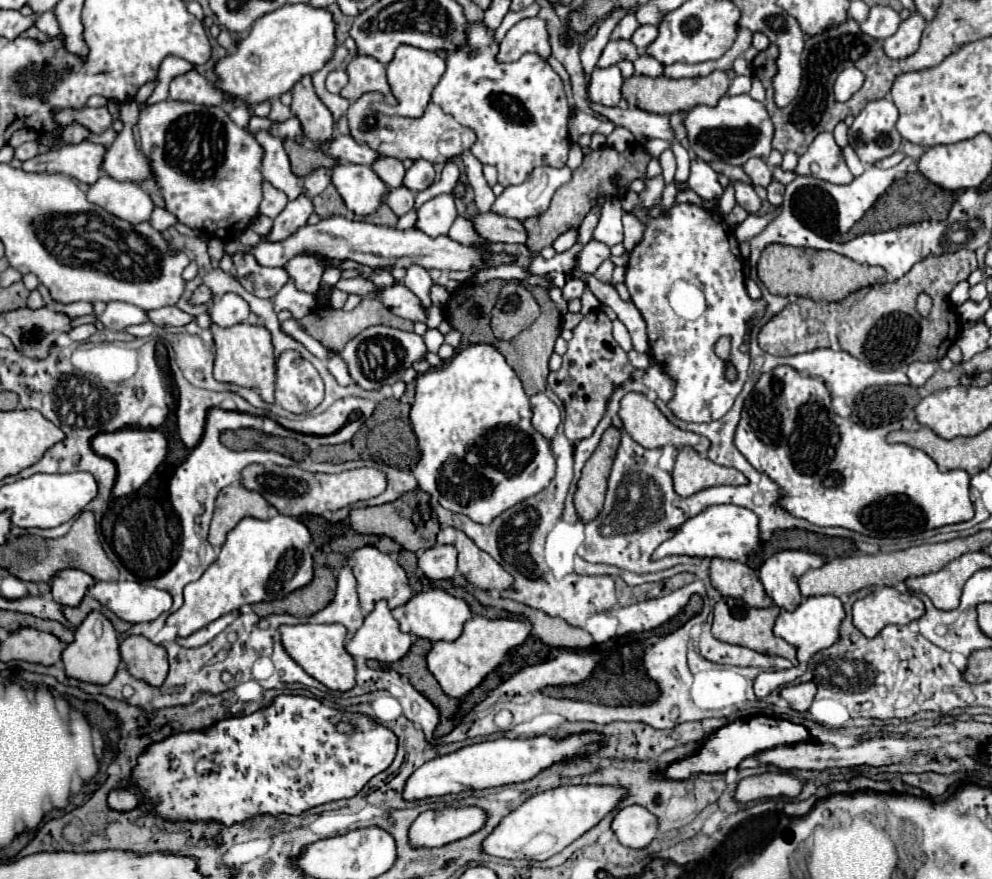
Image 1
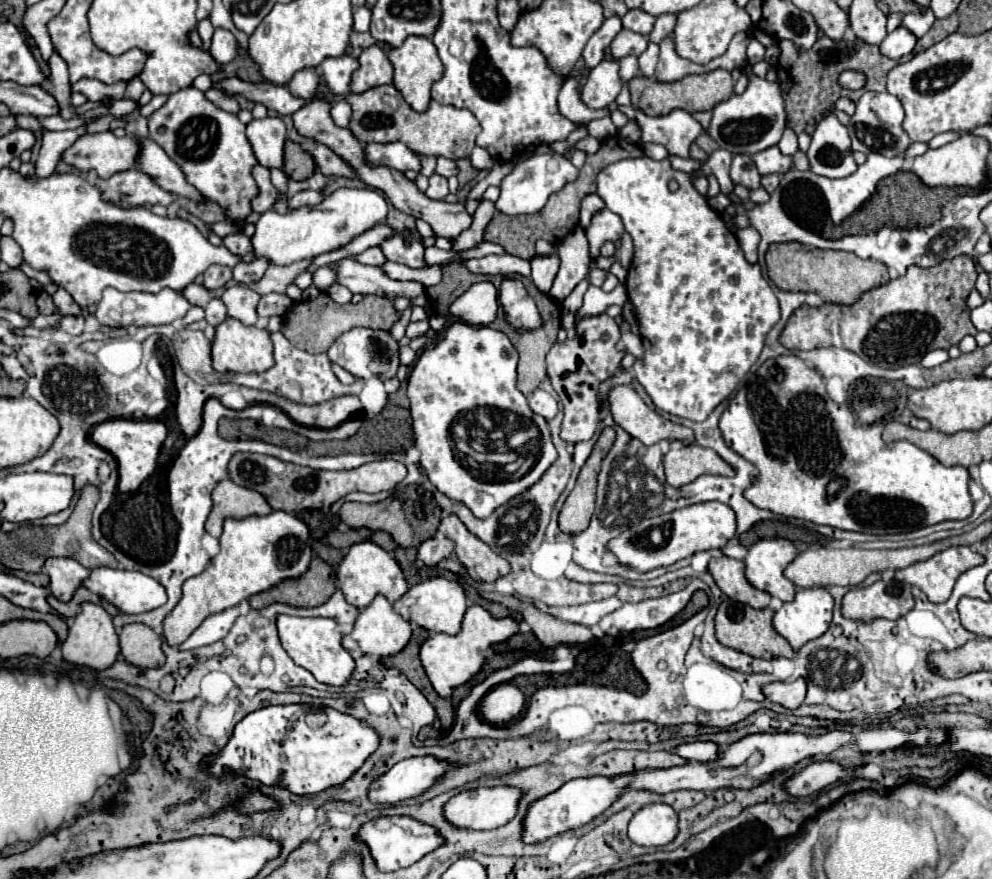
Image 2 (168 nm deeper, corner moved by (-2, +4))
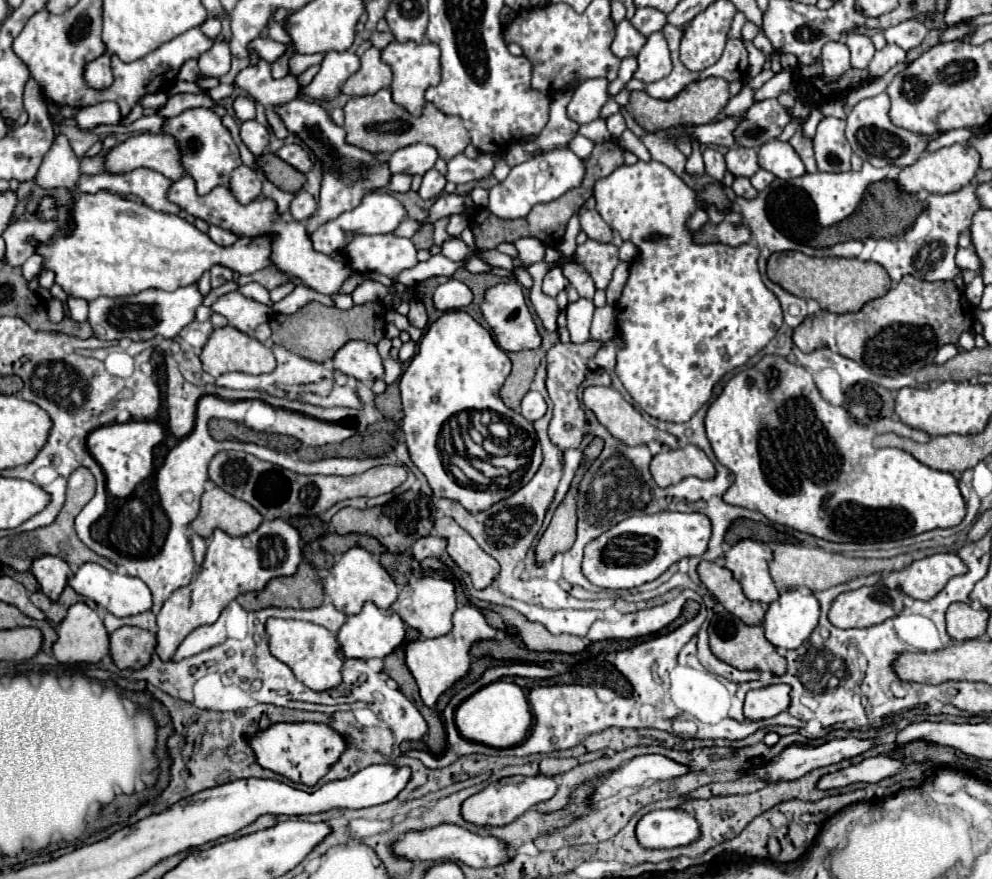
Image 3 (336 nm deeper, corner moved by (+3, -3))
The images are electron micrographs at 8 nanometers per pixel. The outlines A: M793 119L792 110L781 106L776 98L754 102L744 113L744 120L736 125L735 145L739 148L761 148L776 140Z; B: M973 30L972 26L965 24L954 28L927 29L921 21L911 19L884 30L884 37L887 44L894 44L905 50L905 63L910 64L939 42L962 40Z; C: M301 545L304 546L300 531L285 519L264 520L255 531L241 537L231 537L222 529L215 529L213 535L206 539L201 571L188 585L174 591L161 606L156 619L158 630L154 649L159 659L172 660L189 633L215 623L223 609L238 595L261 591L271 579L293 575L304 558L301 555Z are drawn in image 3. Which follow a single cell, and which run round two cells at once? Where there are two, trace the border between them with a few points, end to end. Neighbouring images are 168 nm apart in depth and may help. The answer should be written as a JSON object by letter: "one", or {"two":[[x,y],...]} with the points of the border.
{"A":"one","B":{"two":[[930,29],[917,46],[910,48],[906,52]]},"C":"one"}

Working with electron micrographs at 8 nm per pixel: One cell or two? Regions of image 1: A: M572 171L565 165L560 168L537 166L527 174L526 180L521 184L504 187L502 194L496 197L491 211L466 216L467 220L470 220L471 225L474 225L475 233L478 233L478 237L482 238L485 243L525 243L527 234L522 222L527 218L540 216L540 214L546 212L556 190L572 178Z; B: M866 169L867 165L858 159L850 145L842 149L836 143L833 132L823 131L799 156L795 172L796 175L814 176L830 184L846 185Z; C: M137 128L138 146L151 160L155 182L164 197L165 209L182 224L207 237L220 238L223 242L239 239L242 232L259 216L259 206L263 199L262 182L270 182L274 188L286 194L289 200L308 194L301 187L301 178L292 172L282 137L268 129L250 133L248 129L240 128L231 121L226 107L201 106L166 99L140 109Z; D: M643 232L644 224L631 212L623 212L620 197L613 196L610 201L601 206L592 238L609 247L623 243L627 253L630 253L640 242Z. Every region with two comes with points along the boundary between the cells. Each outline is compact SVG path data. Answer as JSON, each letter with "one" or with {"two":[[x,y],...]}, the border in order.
{"A":{"two":[[491,211],[518,219],[521,222]]},"B":{"two":[[843,149],[842,154],[847,168],[855,176]]},"C":{"two":[[253,133],[253,137],[262,151],[260,171],[261,176],[265,180]]},"D":{"two":[[623,212],[621,217],[623,242]]}}

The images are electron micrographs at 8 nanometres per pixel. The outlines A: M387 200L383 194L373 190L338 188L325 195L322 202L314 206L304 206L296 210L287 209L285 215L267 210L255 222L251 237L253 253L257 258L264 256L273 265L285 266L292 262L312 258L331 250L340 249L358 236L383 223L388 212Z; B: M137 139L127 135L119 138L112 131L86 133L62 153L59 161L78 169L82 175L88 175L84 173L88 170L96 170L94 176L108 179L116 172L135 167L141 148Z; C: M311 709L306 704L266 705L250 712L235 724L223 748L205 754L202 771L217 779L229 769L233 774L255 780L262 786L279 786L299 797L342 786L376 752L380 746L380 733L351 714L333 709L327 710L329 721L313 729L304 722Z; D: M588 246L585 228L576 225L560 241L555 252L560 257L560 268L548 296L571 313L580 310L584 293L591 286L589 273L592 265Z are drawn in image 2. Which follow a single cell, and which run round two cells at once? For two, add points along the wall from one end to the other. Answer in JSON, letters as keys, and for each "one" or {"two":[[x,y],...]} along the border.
{"A":"one","B":"one","C":"one","D":{"two":[[588,277],[582,279],[560,302]]}}

